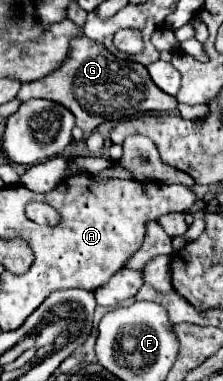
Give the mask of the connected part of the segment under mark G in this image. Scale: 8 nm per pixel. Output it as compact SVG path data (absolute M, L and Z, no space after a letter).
M74 38L70 42L70 54L64 62L64 68L56 70L56 74L50 74L48 78L22 84L18 98L22 102L30 98L48 98L54 102L60 102L72 114L76 116L76 126L82 128L82 132L90 134L106 120L122 120L124 116L134 116L144 112L174 112L178 108L178 102L174 96L162 92L152 78L148 76L148 70L132 62L128 58L116 58L110 54L100 42L94 42L90 38Z

